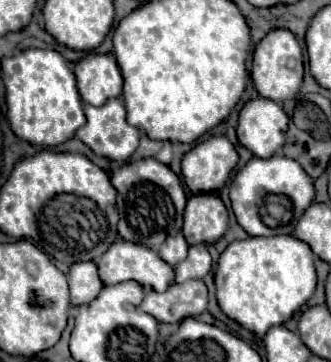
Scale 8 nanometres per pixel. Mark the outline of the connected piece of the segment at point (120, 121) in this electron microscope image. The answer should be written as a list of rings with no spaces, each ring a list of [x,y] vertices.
[[[109,99],[103,107],[85,105],[87,123],[77,137],[101,157],[111,161],[127,161],[139,145],[139,129],[127,123],[125,107],[119,99]]]

